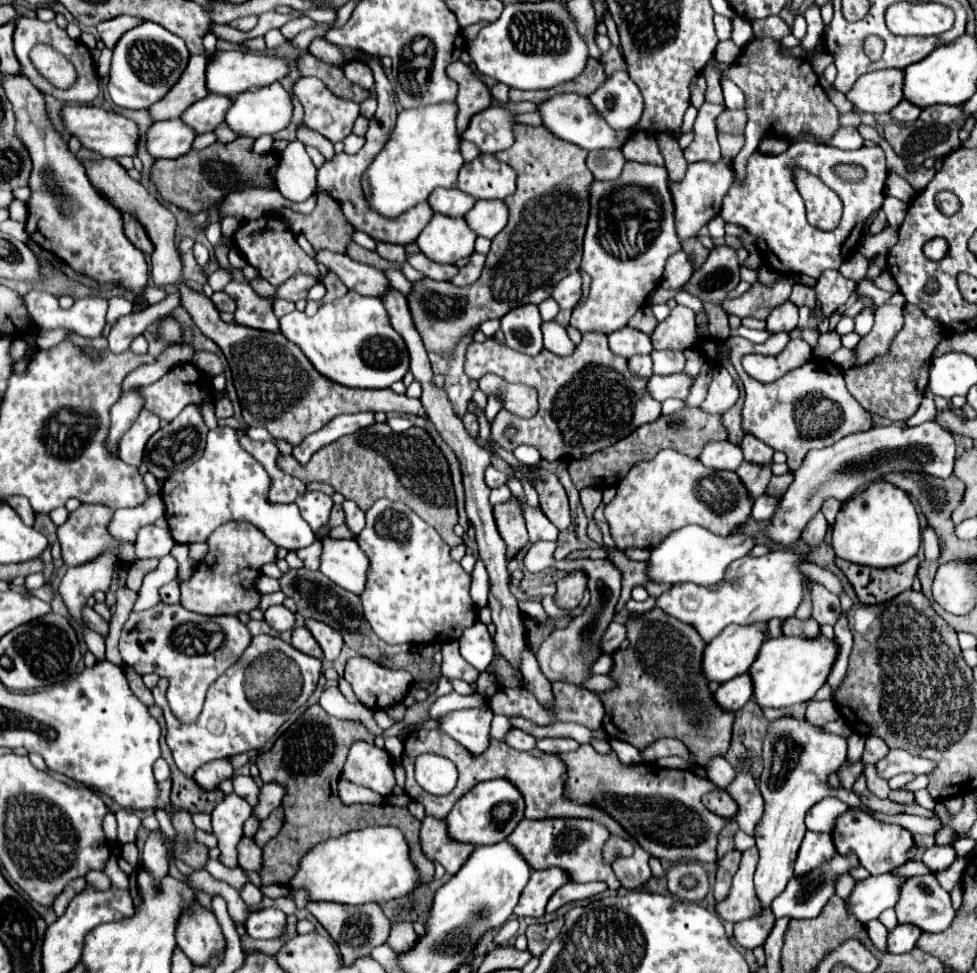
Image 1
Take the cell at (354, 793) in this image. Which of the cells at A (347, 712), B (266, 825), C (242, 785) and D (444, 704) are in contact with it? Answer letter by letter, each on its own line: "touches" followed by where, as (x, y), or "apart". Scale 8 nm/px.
A: apart
B: apart
C: apart
D: apart

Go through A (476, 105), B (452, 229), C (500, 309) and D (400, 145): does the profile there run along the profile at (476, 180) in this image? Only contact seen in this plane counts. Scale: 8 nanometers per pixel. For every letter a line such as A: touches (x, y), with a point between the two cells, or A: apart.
A: apart
B: apart
C: touches (516, 175)
D: touches (458, 174)

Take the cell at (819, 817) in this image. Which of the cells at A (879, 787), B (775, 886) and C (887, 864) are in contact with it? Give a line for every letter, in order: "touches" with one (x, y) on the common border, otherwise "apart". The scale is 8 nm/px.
A: apart
B: touches (819, 801)
C: touches (836, 820)

